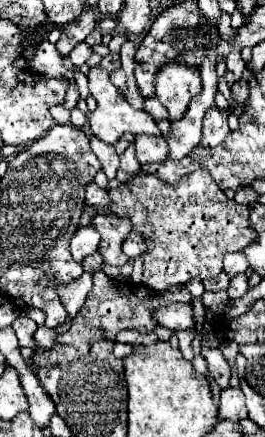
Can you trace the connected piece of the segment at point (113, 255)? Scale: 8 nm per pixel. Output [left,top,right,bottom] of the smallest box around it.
[92,214,132,266]

